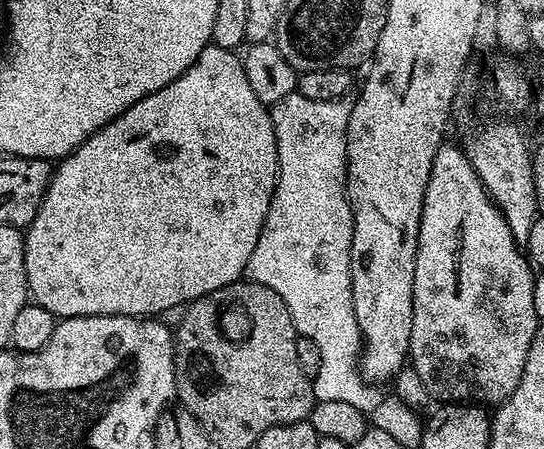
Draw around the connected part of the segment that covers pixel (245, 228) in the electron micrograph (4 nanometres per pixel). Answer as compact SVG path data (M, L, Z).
M213 44L206 46L204 52L200 52L197 60L179 78L172 80L172 84L160 88L156 93L149 94L144 100L140 100L132 108L128 108L119 118L112 120L104 128L100 128L91 138L84 140L84 144L76 147L73 154L66 155L53 167L44 200L40 204L36 216L24 230L26 240L24 244L24 268L26 269L26 289L29 297L32 299L33 305L48 308L48 312L52 312L55 319L58 320L75 318L76 316L96 316L97 314L128 314L131 318L140 318L143 316L162 316L165 310L170 310L173 306L185 307L187 304L195 302L197 298L202 298L205 294L211 294L220 288L230 286L245 275L248 256L252 256L252 248L256 248L256 240L264 228L264 216L268 216L268 204L274 195L274 184L277 180L278 149L276 148L276 132L270 119L270 110L256 96L256 92L252 92L252 88L248 84L248 76L244 76L241 57L235 51L225 50Z

